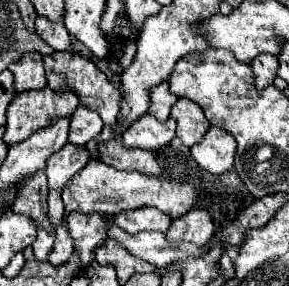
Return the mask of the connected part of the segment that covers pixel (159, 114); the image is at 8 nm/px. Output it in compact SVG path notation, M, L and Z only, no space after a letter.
M164 81L164 83L150 89L150 109L148 109L148 113L154 115L158 121L166 121L168 115L170 115L172 105L176 103L176 99L178 97L170 93L168 83Z

